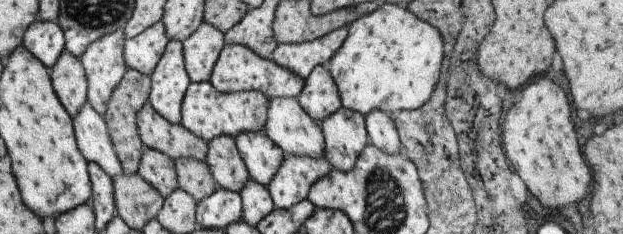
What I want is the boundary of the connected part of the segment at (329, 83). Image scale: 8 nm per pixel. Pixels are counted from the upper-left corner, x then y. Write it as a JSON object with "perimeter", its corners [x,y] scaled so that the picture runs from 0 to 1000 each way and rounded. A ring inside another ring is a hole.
{"perimeter":[[[512,278],[496,321],[477,432],[483,466],[510,526],[517,526],[549,457],[541,363],[523,278]]]}

